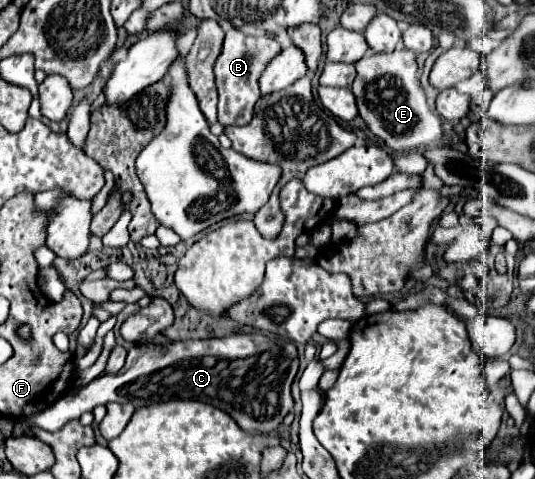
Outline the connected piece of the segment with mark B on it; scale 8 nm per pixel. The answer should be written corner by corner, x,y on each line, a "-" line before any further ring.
232,28
226,32
222,52
214,64
216,88
220,94
218,102
218,122
222,126
242,126
252,120
254,104
260,98
258,78
264,72
266,64
280,52
280,44
270,36
246,36
242,30

